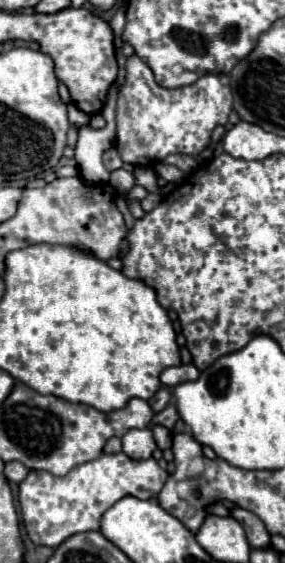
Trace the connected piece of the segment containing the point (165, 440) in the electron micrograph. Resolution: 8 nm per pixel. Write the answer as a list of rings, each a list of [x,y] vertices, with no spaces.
[[[151,426],[151,432],[153,432],[153,438],[155,438],[159,448],[169,448],[171,446],[171,438],[173,438],[171,430],[167,430],[165,426]]]

